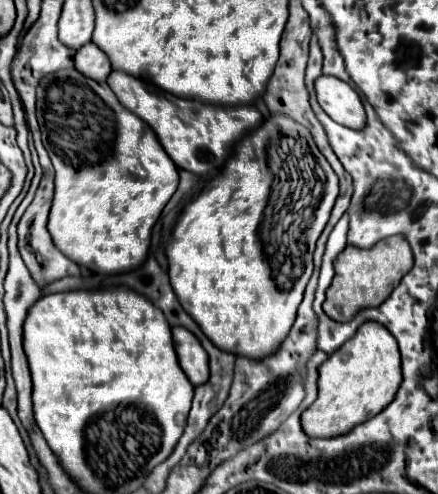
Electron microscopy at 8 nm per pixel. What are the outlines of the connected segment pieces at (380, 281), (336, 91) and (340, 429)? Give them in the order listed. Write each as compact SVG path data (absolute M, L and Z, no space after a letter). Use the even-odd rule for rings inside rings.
M391 235L371 249L359 249L347 245L335 259L335 277L327 289L327 299L323 303L323 311L335 321L349 321L363 307L381 305L393 287L399 285L401 277L413 267L413 253L403 235Z
M321 75L315 79L315 93L319 105L333 121L351 129L365 127L363 103L349 83L337 77Z
M365 321L357 333L319 367L319 397L301 415L303 431L309 437L335 437L347 433L351 427L375 417L387 407L401 381L401 357L395 337L377 321Z

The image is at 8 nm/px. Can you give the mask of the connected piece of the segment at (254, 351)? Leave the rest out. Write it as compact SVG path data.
M271 115L269 119L263 121L259 129L251 131L239 141L239 145L235 147L235 153L223 167L223 171L211 181L211 185L199 193L195 200L187 204L183 213L177 217L177 223L173 227L171 239L165 249L165 255L169 261L169 279L171 279L171 287L175 295L179 297L179 303L183 305L183 309L187 309L187 313L191 313L191 317L195 317L195 323L203 329L203 333L213 345L219 345L219 349L227 349L227 353L235 353L251 361L259 361L259 357L267 357L267 353L275 353L275 349L279 349L279 345L287 339L287 333L291 331L291 325L297 317L297 307L303 301L303 291L313 271L315 241L329 219L337 193L339 193L337 175L327 163L327 159L315 147L311 133L303 125L289 119L287 115Z

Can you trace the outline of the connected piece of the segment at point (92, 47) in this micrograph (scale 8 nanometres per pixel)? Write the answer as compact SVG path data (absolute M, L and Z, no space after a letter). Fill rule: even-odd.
M87 43L77 51L75 69L79 69L79 73L83 73L85 77L91 77L93 81L99 81L99 83L105 83L109 73L113 71L107 55L95 43Z

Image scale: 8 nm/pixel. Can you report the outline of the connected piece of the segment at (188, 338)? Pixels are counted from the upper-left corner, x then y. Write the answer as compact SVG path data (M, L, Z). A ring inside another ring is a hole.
M173 327L173 345L179 357L179 365L193 387L207 383L209 367L207 367L207 353L197 341L197 337L187 331L185 327Z

